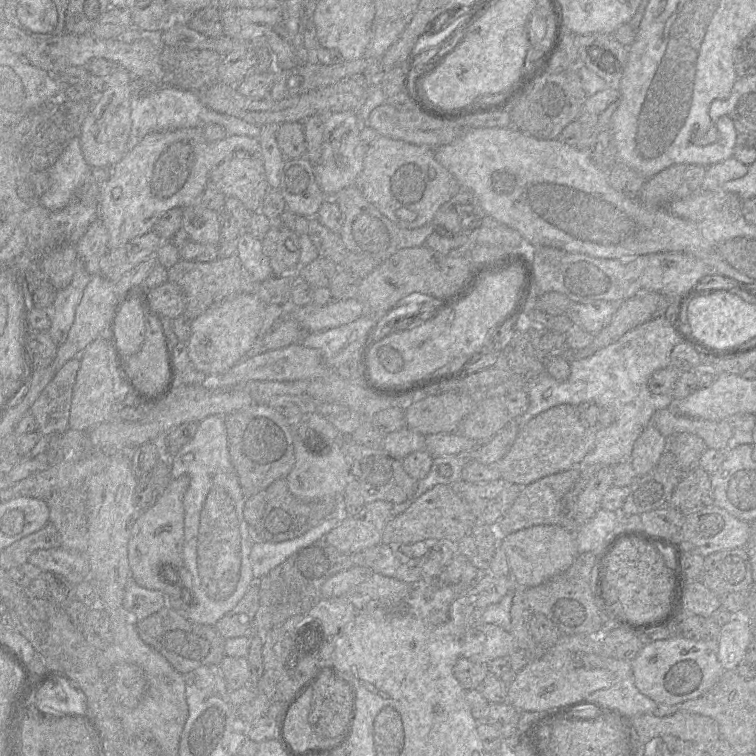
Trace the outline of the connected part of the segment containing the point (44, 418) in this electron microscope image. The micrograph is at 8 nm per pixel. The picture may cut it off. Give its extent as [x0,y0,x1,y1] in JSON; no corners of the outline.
[29,360,81,436]

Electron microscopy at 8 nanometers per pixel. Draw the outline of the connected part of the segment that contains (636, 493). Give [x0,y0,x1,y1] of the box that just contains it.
[620,432,707,515]

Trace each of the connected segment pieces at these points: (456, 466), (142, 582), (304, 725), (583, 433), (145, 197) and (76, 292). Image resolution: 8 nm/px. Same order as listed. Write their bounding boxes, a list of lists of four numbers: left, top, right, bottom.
[[393,453,471,517],[128,474,190,593],[283,689,341,754],[495,404,594,487],[98,127,260,250],[45,258,88,347]]

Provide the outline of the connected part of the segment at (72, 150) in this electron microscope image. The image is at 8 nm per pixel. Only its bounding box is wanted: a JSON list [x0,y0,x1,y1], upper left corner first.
[39,137,91,210]

